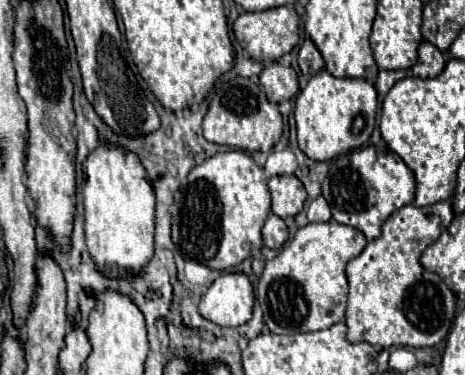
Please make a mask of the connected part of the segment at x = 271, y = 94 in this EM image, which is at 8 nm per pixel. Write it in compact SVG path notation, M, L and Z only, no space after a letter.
M270 63L260 73L260 83L266 91L268 101L280 103L292 99L298 93L298 75L292 67L284 67L280 63Z

